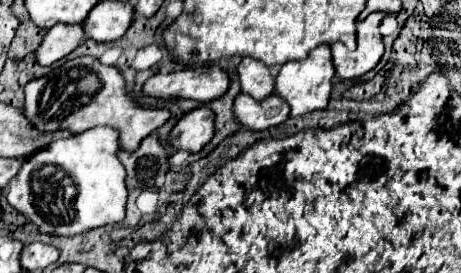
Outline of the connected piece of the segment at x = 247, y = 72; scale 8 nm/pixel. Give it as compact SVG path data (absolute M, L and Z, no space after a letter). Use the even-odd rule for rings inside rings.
M242 58L236 66L236 72L242 94L252 96L254 100L264 100L272 94L274 70L270 70L266 64L252 58Z

